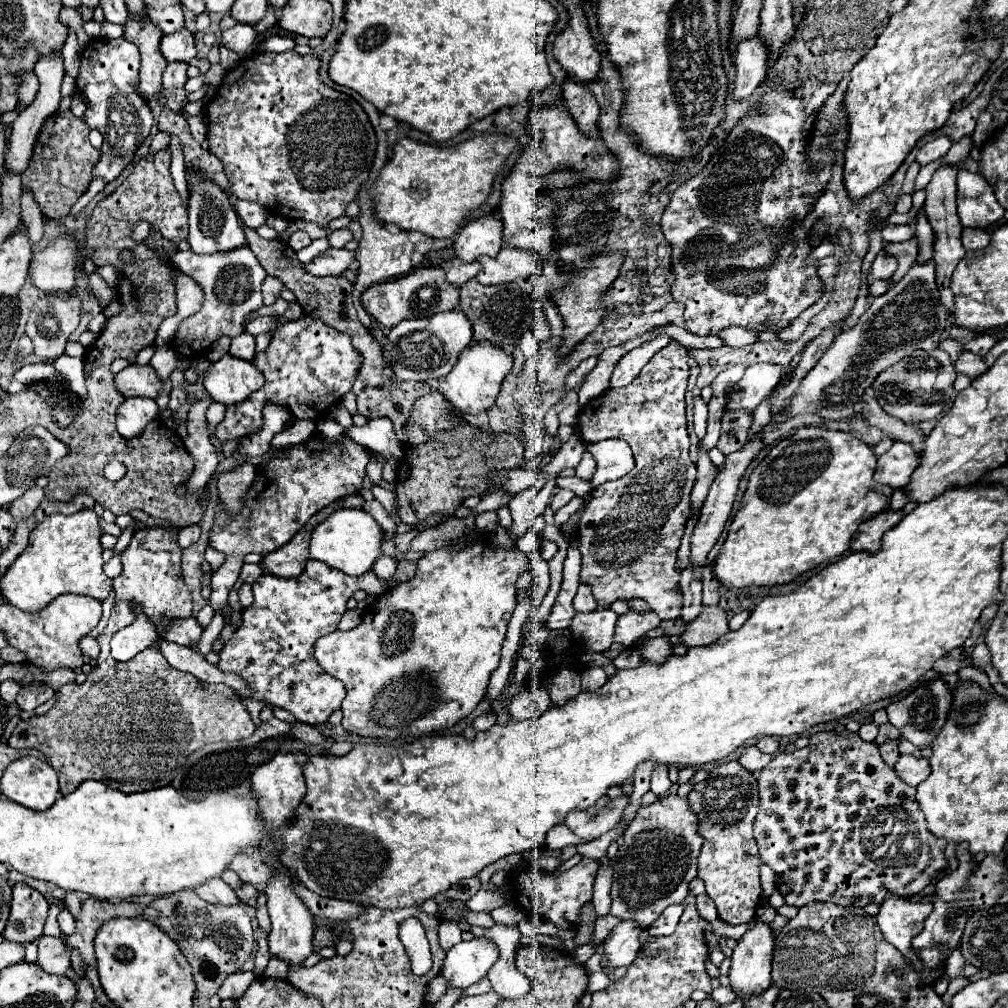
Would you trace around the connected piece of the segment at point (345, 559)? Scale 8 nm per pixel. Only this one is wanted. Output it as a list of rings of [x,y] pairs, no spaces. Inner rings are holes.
[[[340,509],[334,511],[326,521],[316,525],[316,529],[312,531],[308,553],[310,559],[322,561],[348,575],[362,575],[380,557],[380,543],[382,529],[370,513],[366,513],[364,509]]]

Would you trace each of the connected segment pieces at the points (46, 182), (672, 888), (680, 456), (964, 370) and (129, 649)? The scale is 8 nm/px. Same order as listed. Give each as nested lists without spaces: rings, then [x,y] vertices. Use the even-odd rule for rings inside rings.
[[[60,111],[52,115],[40,129],[40,137],[34,145],[30,165],[22,174],[22,187],[32,189],[42,213],[50,219],[62,219],[68,215],[70,207],[86,193],[92,177],[92,167],[100,159],[100,149],[92,147],[88,141],[90,127],[72,115],[72,111]]]
[[[676,793],[638,809],[634,821],[622,835],[618,855],[612,859],[612,915],[622,921],[632,919],[640,929],[648,929],[666,907],[684,903],[690,893],[688,883],[696,877],[696,861],[702,847],[702,837],[698,837],[696,827],[698,819],[688,801],[676,797]]]
[[[672,341],[642,367],[630,385],[608,389],[588,401],[578,415],[578,435],[586,444],[618,438],[626,441],[634,453],[634,469],[616,481],[596,487],[580,515],[580,581],[592,585],[594,599],[602,609],[616,599],[640,597],[662,621],[682,615],[676,563],[680,539],[692,513],[690,491],[696,479],[696,465],[688,455],[690,439],[684,415],[686,351],[686,347]],[[642,533],[648,533],[648,543],[654,539],[654,547],[646,553],[642,553]]]
[[[962,349],[962,353],[960,353],[960,357],[956,359],[954,367],[956,367],[958,375],[968,375],[968,377],[972,377],[972,379],[978,377],[978,375],[982,375],[982,373],[988,369],[986,363],[982,361],[982,357],[978,357],[978,355],[974,355],[974,353],[966,351],[966,349]]]
[[[138,615],[136,623],[118,631],[112,637],[112,643],[110,643],[112,657],[118,661],[128,661],[130,657],[140,653],[154,641],[156,641],[154,627],[150,625],[150,621],[146,621],[146,617]]]

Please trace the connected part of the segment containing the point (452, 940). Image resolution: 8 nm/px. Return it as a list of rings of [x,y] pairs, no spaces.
[[[442,921],[438,935],[440,935],[440,943],[444,951],[454,947],[458,941],[462,941],[462,929],[458,927],[456,921]]]

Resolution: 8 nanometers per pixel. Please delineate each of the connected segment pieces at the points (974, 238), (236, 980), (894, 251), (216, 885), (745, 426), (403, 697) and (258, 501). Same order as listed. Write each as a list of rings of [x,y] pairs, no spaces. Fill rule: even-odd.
[[[964,229],[962,231],[962,245],[968,251],[984,249],[990,243],[990,235],[985,229]]]
[[[238,971],[222,983],[222,987],[218,989],[218,995],[220,995],[220,999],[240,999],[240,995],[246,993],[250,983],[256,979],[258,979],[258,975],[254,975],[252,971]]]
[[[912,237],[904,243],[886,243],[884,253],[890,257],[896,257],[898,268],[890,279],[890,287],[896,285],[906,275],[906,271],[914,265],[918,257],[918,239]]]
[[[214,879],[214,881],[208,881],[208,883],[202,885],[202,887],[196,887],[196,893],[198,893],[202,899],[210,901],[210,903],[242,905],[242,901],[240,901],[240,897],[236,895],[236,891],[234,891],[228,883],[224,883],[222,879]]]
[[[726,409],[722,417],[722,435],[716,447],[724,455],[738,451],[748,441],[750,427],[752,427],[752,413],[748,409],[736,409],[736,411]]]
[[[474,539],[470,541],[466,547],[462,549],[438,549],[432,553],[426,553],[424,557],[420,557],[416,561],[416,575],[410,581],[398,583],[396,587],[388,589],[386,593],[382,593],[370,609],[366,609],[362,623],[350,631],[334,631],[330,635],[320,637],[314,643],[314,659],[318,661],[318,665],[332,677],[340,679],[346,687],[346,699],[342,701],[342,727],[350,733],[362,735],[362,737],[376,737],[376,739],[398,739],[398,737],[416,737],[416,735],[424,735],[430,731],[442,731],[448,729],[452,725],[456,725],[460,719],[464,719],[466,715],[470,715],[476,705],[484,699],[486,689],[488,689],[488,681],[492,671],[498,667],[500,661],[500,649],[502,649],[502,641],[506,637],[506,627],[508,621],[512,617],[512,611],[516,607],[516,581],[524,571],[530,571],[530,561],[528,557],[512,547],[500,547],[498,543],[490,541],[488,543],[484,539]]]
[[[312,435],[306,443],[292,445],[288,451],[282,451],[282,457],[272,457],[266,465],[258,467],[252,485],[248,487],[240,513],[232,515],[226,511],[224,503],[216,503],[214,525],[208,533],[210,545],[226,555],[224,565],[212,575],[212,595],[210,605],[214,611],[228,603],[228,593],[238,581],[242,569],[242,557],[246,553],[270,553],[288,543],[298,529],[308,523],[308,519],[320,509],[328,507],[332,501],[358,493],[362,489],[362,479],[366,475],[366,465],[370,461],[370,449],[344,437],[342,441],[328,443],[322,435]],[[318,439],[322,449],[310,449],[312,441]]]

